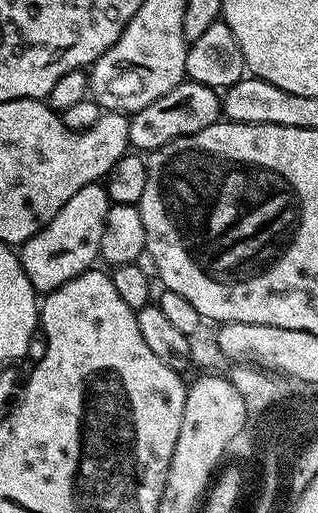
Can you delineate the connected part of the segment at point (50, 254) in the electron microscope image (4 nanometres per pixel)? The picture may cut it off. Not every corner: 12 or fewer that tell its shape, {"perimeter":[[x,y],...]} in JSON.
{"perimeter":[[85,186],[17,255],[46,294],[100,259],[111,199]]}

